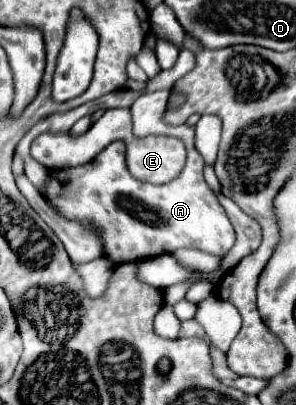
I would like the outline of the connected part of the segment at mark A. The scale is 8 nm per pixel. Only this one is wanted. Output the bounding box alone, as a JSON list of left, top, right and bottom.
[45,92,235,264]

